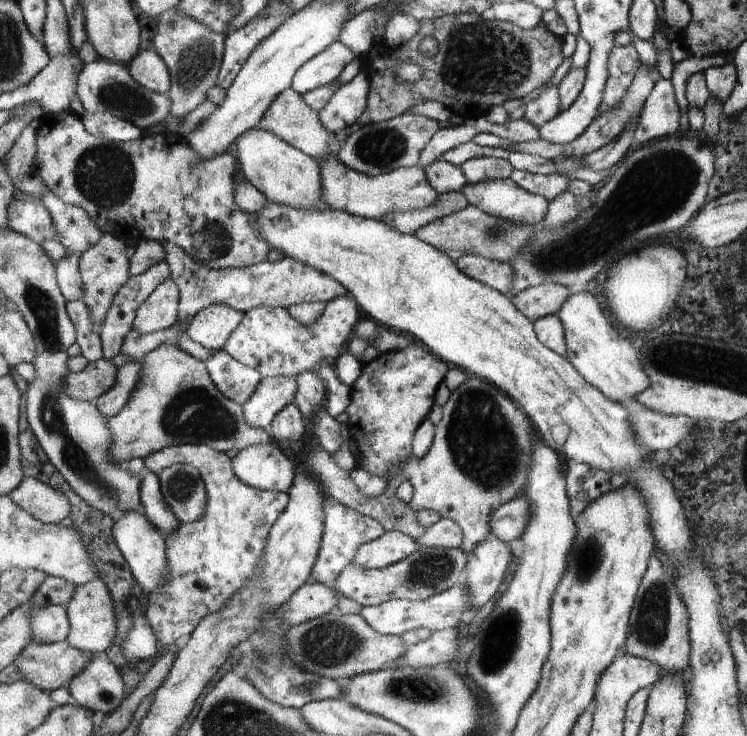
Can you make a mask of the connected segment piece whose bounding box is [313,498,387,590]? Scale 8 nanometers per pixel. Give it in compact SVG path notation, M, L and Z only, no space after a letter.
M326 498L324 539L321 543L316 567L313 568L313 582L325 584L325 586L336 590L335 580L337 580L337 576L355 560L361 545L381 538L386 531L386 528L375 518L341 504L333 498Z

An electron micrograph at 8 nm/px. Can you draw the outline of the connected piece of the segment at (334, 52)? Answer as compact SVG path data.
M339 41L325 52L309 60L293 78L293 88L302 95L339 79L345 68L358 57L355 52Z

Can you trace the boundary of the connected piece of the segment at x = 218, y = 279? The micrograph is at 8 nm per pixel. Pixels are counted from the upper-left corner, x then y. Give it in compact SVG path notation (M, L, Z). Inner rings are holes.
M159 240L165 246L166 261L172 269L172 278L180 285L180 316L178 320L191 324L191 320L209 306L224 304L241 312L262 306L283 307L303 303L328 303L339 296L352 296L340 281L299 260L285 257L281 262L261 262L251 268L217 270L197 262L185 248L169 240Z

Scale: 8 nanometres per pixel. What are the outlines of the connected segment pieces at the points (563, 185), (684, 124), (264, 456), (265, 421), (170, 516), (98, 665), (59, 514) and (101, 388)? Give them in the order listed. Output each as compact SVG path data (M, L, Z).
M514 170L512 179L527 192L532 192L535 196L543 196L547 202L567 191L567 184L569 184L567 176L560 174L541 176L521 170Z
M688 55L686 59L674 63L675 67L671 72L671 85L673 86L673 97L675 103L679 108L679 126L678 134L685 134L688 132L688 122L685 112L687 112L687 101L685 98L685 82L686 79L699 72L703 72L710 67L719 67L723 64L731 64L731 57L725 55L705 56L705 58L696 58L695 56Z
M275 443L245 448L232 461L236 475L251 488L288 495L293 488L295 468Z
M288 376L263 377L260 387L249 402L242 404L245 418L255 428L270 431L277 414L295 403L297 380Z
M147 471L147 476L142 478L141 500L143 500L141 514L149 517L149 520L153 521L153 524L156 524L162 533L167 535L177 532L177 528L181 528L181 522L178 520L176 512L173 512L163 496L157 474Z
M94 654L89 668L69 684L68 690L76 704L109 718L127 700L125 687L119 668L105 654Z
M25 477L25 482L11 498L33 518L45 524L57 525L71 514L71 504L65 492L33 477Z
M105 357L99 362L90 362L82 371L65 376L65 394L75 400L94 403L116 384L117 372L117 366Z

